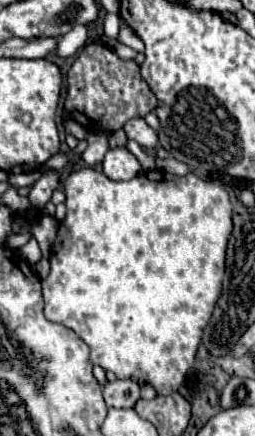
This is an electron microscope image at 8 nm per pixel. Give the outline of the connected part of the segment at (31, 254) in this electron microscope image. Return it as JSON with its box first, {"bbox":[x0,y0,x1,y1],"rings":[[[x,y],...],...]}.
{"bbox":[19,238,41,266],"rings":[[[31,238],[25,246],[21,246],[19,248],[19,254],[33,266],[39,258],[41,258],[41,252],[39,252],[39,244],[37,244],[37,240],[35,238]]]}

